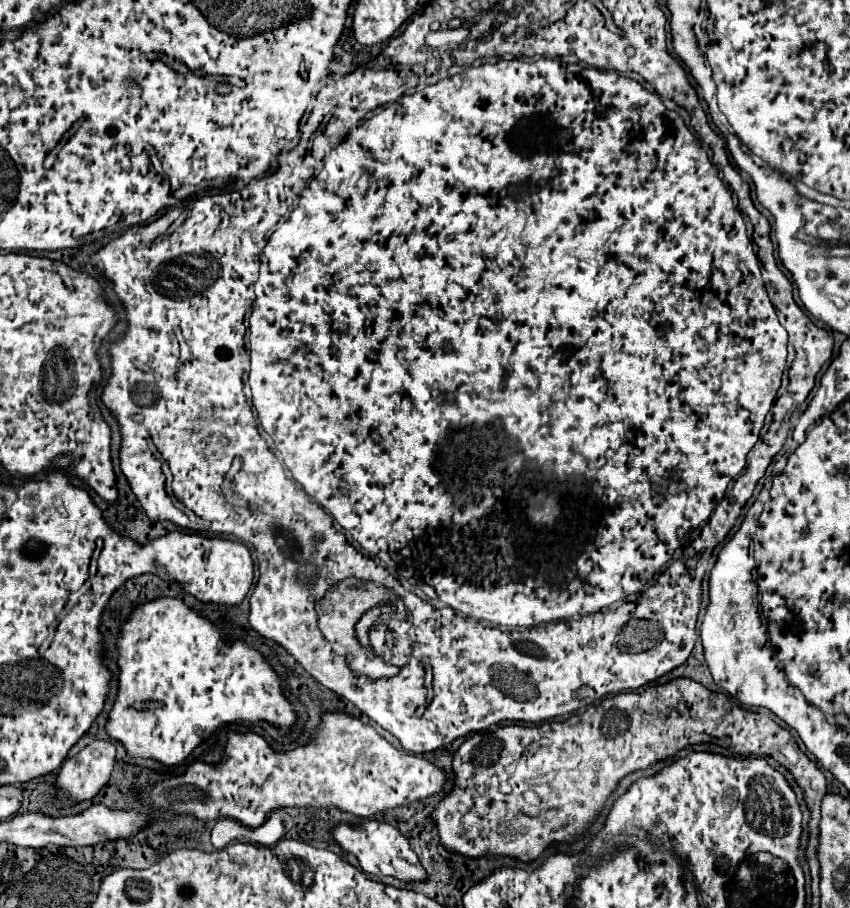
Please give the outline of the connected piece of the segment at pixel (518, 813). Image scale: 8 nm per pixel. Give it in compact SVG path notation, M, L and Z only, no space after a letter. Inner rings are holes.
M673 678L665 684L649 686L643 692L605 698L597 708L589 706L585 712L573 714L563 722L503 726L473 734L455 752L453 792L445 796L433 812L441 844L451 852L469 858L507 854L531 862L549 842L569 842L583 834L625 774L647 768L657 760L665 760L677 750L699 742L715 742L739 756L759 754L773 756L781 762L803 788L805 802L811 810L809 836L811 832L819 834L819 810L823 794L827 794L827 782L815 762L797 748L789 730L779 726L767 712L745 710L729 696L711 692L699 682ZM567 760L571 760L571 764ZM571 768L573 774L567 774ZM543 774L563 774L565 778L531 784L535 776ZM501 782L511 784L509 794L499 790ZM525 790L533 790L539 796L537 806L523 800Z

